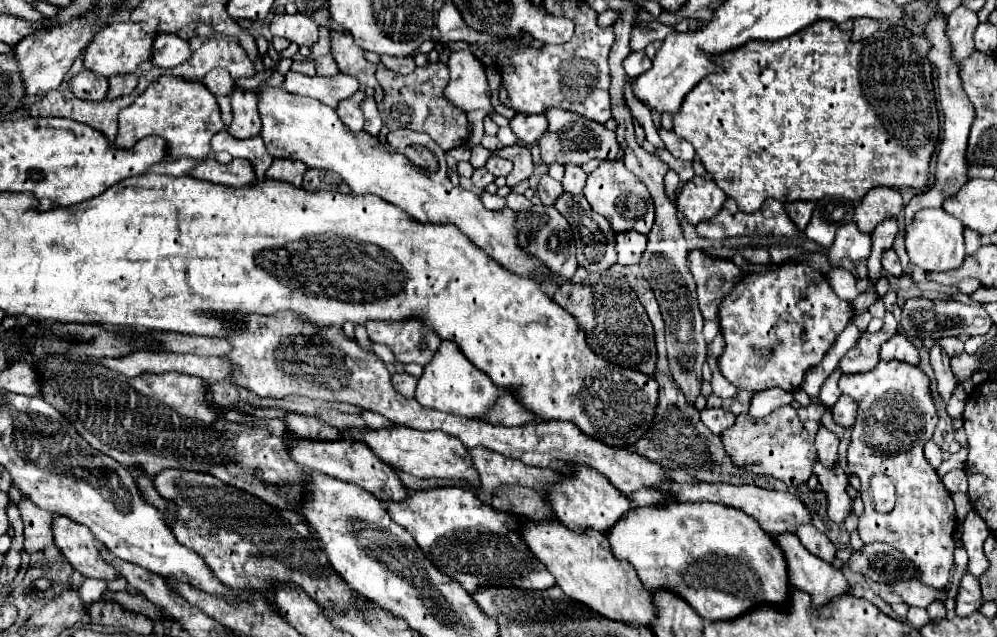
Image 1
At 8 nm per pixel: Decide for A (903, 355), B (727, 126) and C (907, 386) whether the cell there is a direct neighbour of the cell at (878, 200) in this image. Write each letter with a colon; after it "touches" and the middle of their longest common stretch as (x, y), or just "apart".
A: apart
B: touches (875, 187)
C: apart

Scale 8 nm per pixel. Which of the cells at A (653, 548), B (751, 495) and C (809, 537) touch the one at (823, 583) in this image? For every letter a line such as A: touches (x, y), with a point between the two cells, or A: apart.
A: touches (785, 560)
B: touches (785, 532)
C: touches (811, 553)

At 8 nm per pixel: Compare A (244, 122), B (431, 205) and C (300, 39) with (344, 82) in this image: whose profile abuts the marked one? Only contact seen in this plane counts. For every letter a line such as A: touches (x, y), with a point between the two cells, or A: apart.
A: apart
B: touches (308, 96)
C: apart

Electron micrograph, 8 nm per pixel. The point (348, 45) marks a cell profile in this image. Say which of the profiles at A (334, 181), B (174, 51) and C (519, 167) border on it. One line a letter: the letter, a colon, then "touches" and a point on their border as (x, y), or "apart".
A: apart
B: apart
C: apart

